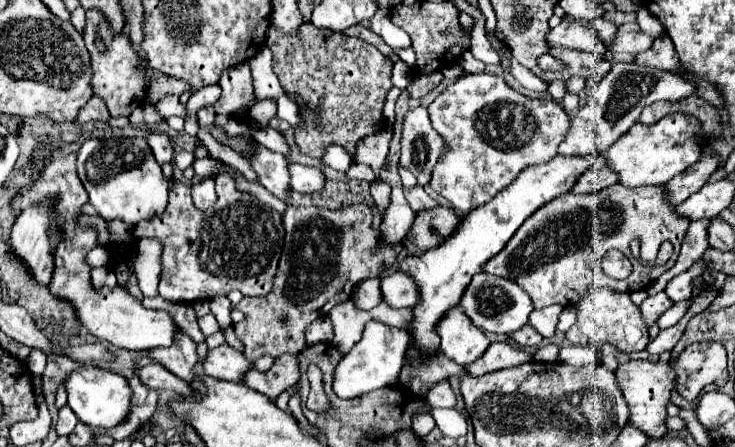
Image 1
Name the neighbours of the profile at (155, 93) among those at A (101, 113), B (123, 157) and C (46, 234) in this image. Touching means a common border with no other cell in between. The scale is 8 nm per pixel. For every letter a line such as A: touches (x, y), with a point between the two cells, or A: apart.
A: apart
B: apart
C: apart

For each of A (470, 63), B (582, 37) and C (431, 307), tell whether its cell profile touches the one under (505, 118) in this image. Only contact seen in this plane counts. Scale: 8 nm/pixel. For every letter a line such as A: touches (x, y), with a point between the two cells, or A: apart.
A: touches (473, 72)
B: apart
C: touches (510, 183)

